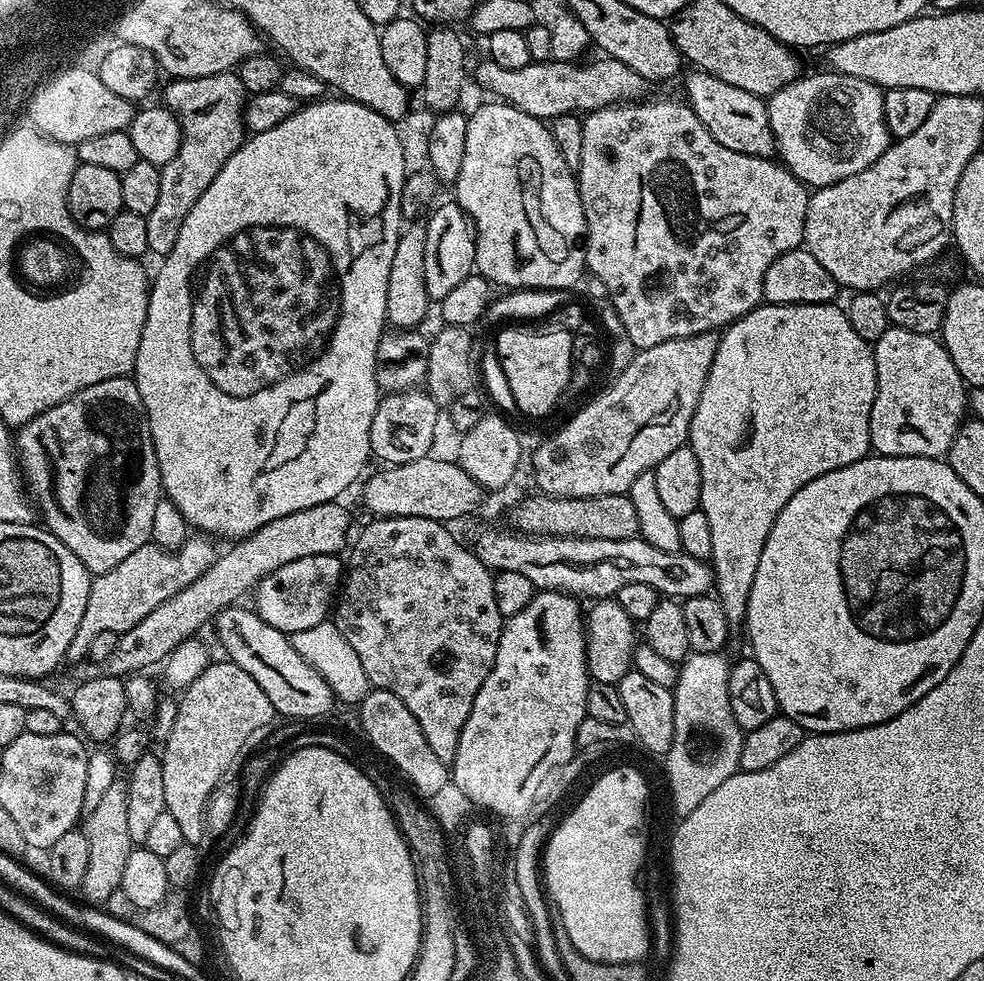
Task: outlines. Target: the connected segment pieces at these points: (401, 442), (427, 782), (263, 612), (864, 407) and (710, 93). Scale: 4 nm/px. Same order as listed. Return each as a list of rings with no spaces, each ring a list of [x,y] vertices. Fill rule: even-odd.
[[[427,391],[389,392],[374,410],[374,422],[370,422],[370,446],[372,456],[385,465],[405,464],[429,455],[436,440],[436,423],[442,420],[442,408]]]
[[[372,688],[368,697],[358,705],[358,712],[360,712],[360,724],[364,727],[365,734],[368,735],[367,743],[372,745],[392,768],[396,767],[416,787],[418,795],[431,798],[442,786],[449,784],[449,765],[444,764],[442,758],[438,758],[438,754],[434,754],[434,750],[430,750],[430,742],[426,742],[426,734],[422,734],[422,726],[418,726],[418,718],[414,718],[414,714],[410,714],[410,710],[406,710],[406,702],[402,702],[402,698],[390,694],[390,690]]]
[[[339,555],[311,556],[310,558],[298,558],[298,562],[286,562],[286,566],[269,572],[256,584],[254,609],[266,623],[287,634],[298,630],[310,630],[310,626],[318,626],[322,621],[329,619],[334,608],[334,601],[338,596],[338,589],[341,587],[345,575],[346,564]]]
[[[761,303],[760,307],[748,312],[741,320],[733,320],[720,336],[720,345],[714,354],[714,362],[710,366],[710,374],[706,378],[706,386],[702,386],[702,394],[698,398],[698,406],[694,410],[694,418],[690,422],[688,444],[694,450],[694,458],[698,458],[698,466],[702,469],[702,494],[700,506],[710,522],[710,542],[714,546],[711,566],[714,577],[714,595],[722,606],[722,614],[726,614],[729,625],[743,625],[748,615],[748,599],[750,586],[754,586],[754,574],[758,574],[758,558],[762,558],[762,546],[766,546],[766,538],[778,518],[782,514],[782,506],[806,486],[806,482],[814,482],[822,474],[830,474],[830,470],[838,470],[842,466],[850,466],[862,457],[869,455],[870,442],[870,410],[876,397],[876,363],[874,348],[869,341],[858,338],[854,326],[850,326],[850,318],[843,307],[836,308],[831,304],[770,304]]]
[[[692,70],[686,76],[683,80],[688,107],[694,110],[694,114],[698,114],[702,126],[706,126],[706,130],[714,134],[714,139],[726,146],[726,150],[769,158],[777,155],[765,97],[750,94],[750,90],[738,90],[738,86],[730,86],[730,82],[722,82],[722,78],[714,78],[714,74],[709,72]]]

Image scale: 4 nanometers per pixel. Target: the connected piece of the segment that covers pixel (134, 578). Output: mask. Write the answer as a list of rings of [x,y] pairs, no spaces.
[[[204,534],[189,535],[186,543],[175,550],[161,548],[159,544],[151,542],[138,546],[134,554],[118,562],[114,570],[106,570],[93,575],[90,586],[90,598],[86,598],[86,610],[82,613],[82,623],[70,641],[67,659],[80,662],[85,659],[90,650],[90,641],[97,634],[107,632],[122,633],[130,630],[130,626],[138,626],[150,610],[155,610],[174,594],[186,590],[194,582],[194,578],[202,578],[210,566],[214,566],[218,555],[218,548],[213,541]]]

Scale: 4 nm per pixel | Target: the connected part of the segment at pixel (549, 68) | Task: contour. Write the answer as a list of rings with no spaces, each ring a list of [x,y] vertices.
[[[484,58],[476,72],[474,68],[474,80],[476,76],[477,82],[486,91],[493,92],[497,101],[513,104],[526,114],[545,122],[577,110],[587,114],[599,108],[609,108],[612,104],[636,102],[645,95],[643,92],[650,88],[649,81],[644,80],[642,74],[634,74],[630,66],[617,60],[599,59],[593,64],[550,59],[527,64],[522,66],[522,70],[506,70],[498,66],[498,62]]]

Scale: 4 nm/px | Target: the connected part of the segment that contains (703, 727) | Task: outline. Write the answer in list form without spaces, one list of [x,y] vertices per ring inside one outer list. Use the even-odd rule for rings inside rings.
[[[723,651],[719,652],[692,652],[688,659],[679,665],[678,671],[674,676],[674,742],[670,746],[666,763],[668,763],[668,788],[672,791],[672,804],[676,807],[677,817],[683,818],[690,814],[690,810],[694,810],[694,806],[698,806],[698,802],[702,802],[702,798],[707,798],[713,790],[718,790],[718,786],[722,786],[722,782],[726,782],[726,778],[730,778],[735,772],[740,771],[740,759],[742,758],[742,742],[744,741],[744,729],[738,726],[738,722],[734,720],[734,710],[730,710],[730,694],[728,693],[728,670],[730,660],[724,657]],[[708,736],[708,744],[712,744],[712,748],[704,748],[704,752],[700,752],[700,748],[696,748],[696,744],[700,744],[698,737]]]

